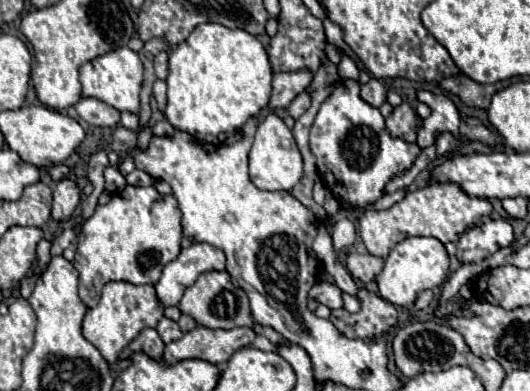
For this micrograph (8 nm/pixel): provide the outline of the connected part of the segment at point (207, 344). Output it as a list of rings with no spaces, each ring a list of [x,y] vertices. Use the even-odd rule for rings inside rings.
[[[195,327],[193,331],[187,331],[179,341],[167,343],[163,359],[167,365],[183,359],[203,359],[219,365],[227,363],[237,349],[251,345],[253,339],[253,329]]]

